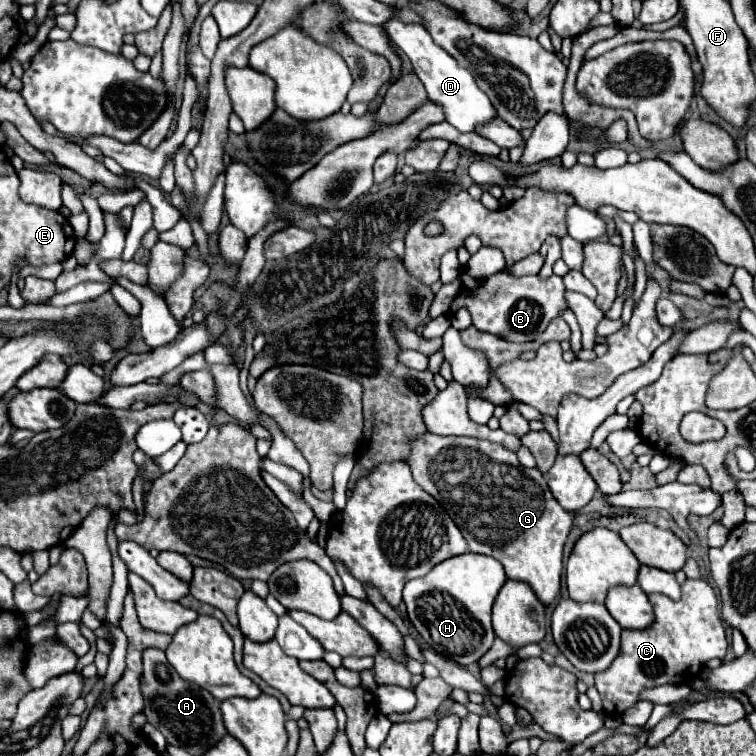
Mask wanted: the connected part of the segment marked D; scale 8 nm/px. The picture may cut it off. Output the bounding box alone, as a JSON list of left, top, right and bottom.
[385,21,497,133]

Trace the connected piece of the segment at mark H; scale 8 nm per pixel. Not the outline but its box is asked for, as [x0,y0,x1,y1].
[403,553,507,665]

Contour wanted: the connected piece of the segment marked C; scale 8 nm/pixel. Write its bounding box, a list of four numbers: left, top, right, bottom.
[595,579,727,717]

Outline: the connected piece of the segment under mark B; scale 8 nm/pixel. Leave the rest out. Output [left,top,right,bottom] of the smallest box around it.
[429,269,569,343]

